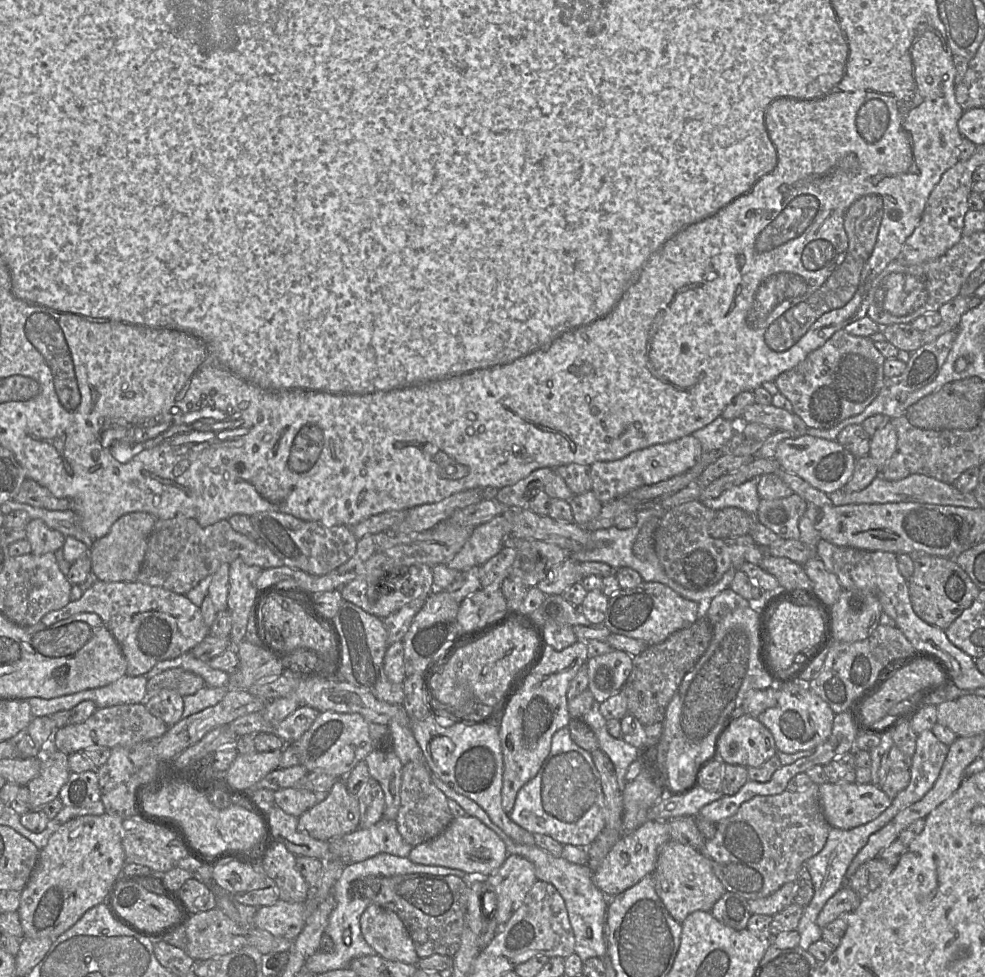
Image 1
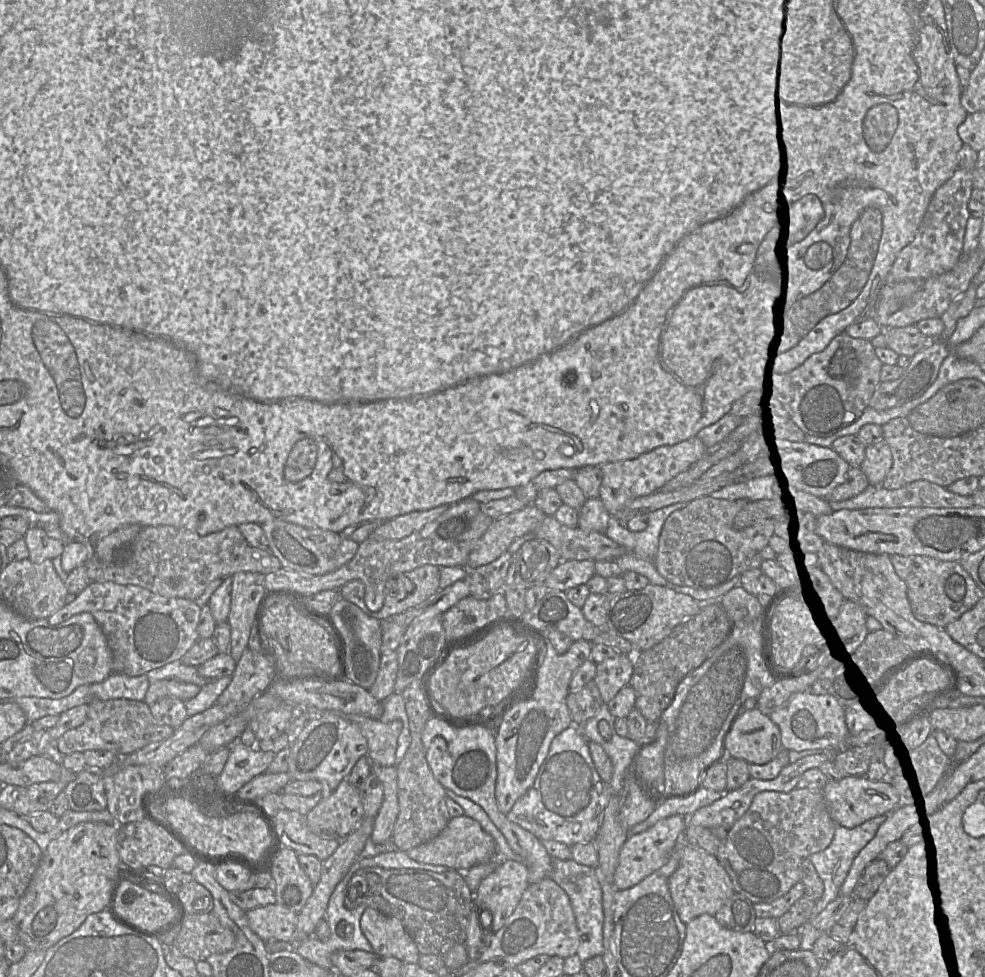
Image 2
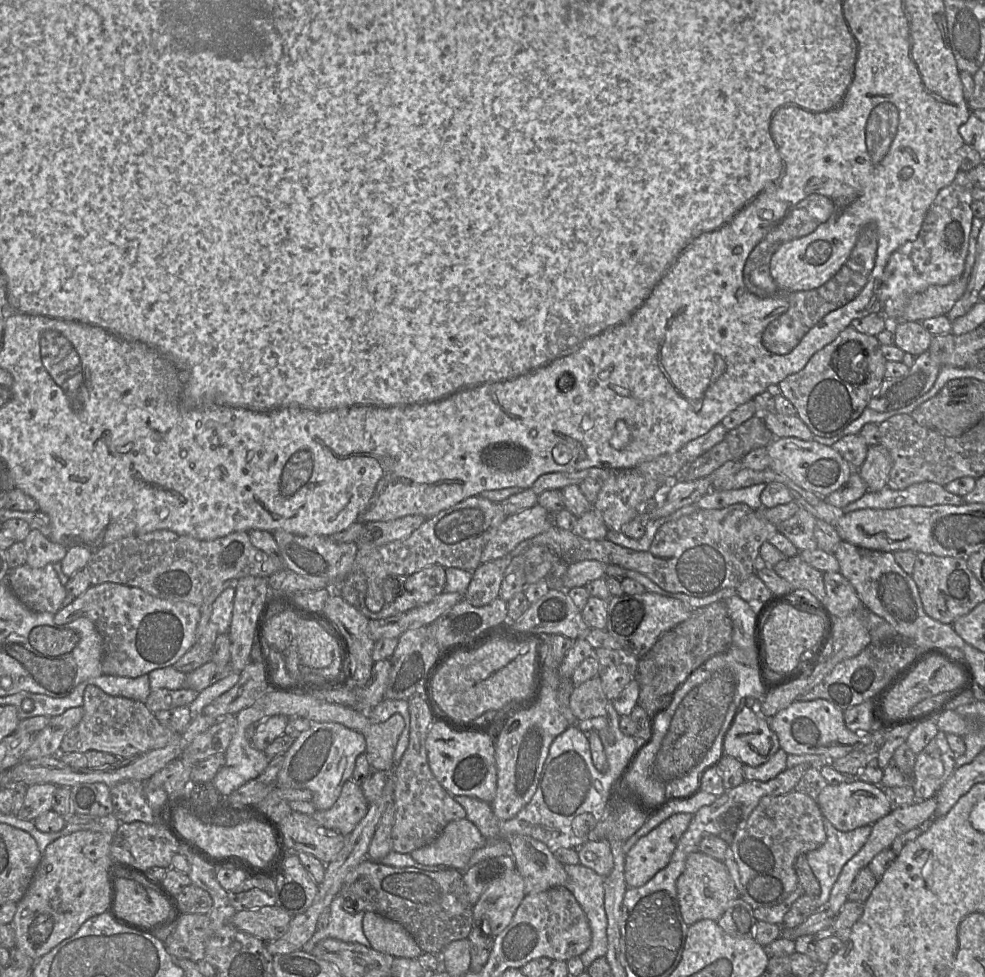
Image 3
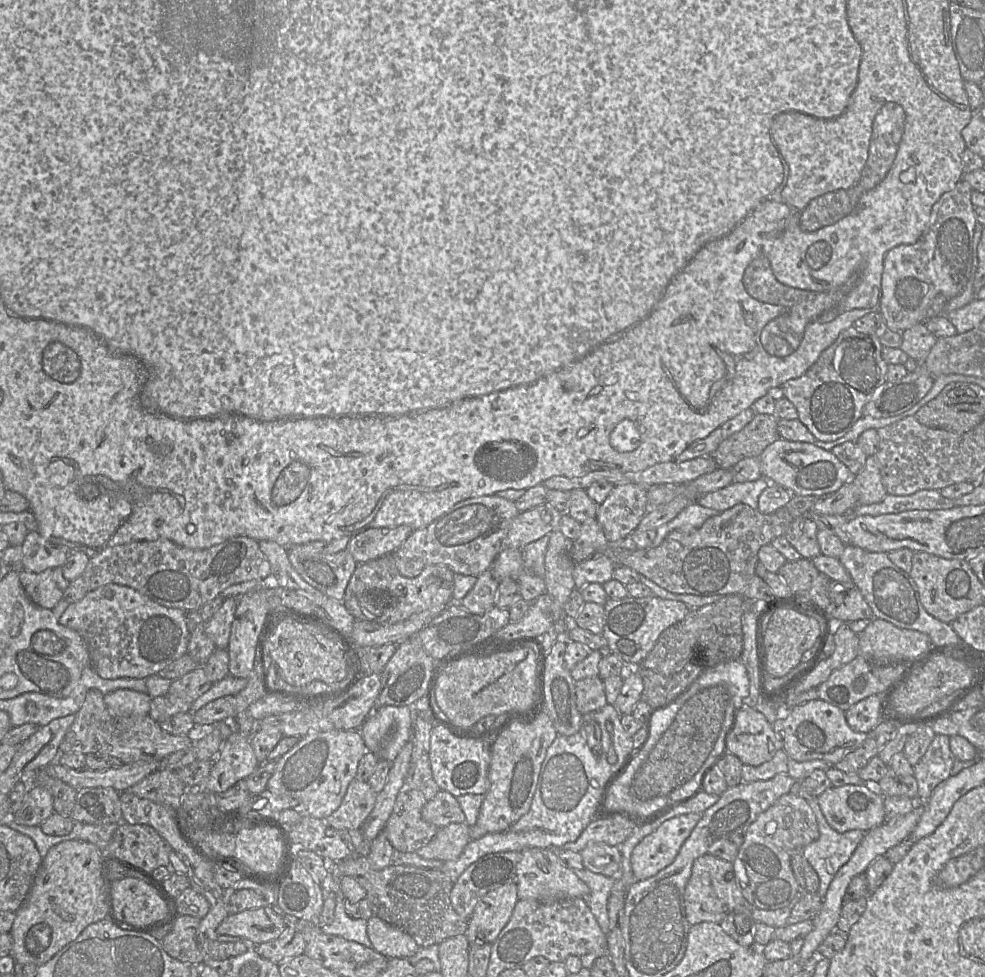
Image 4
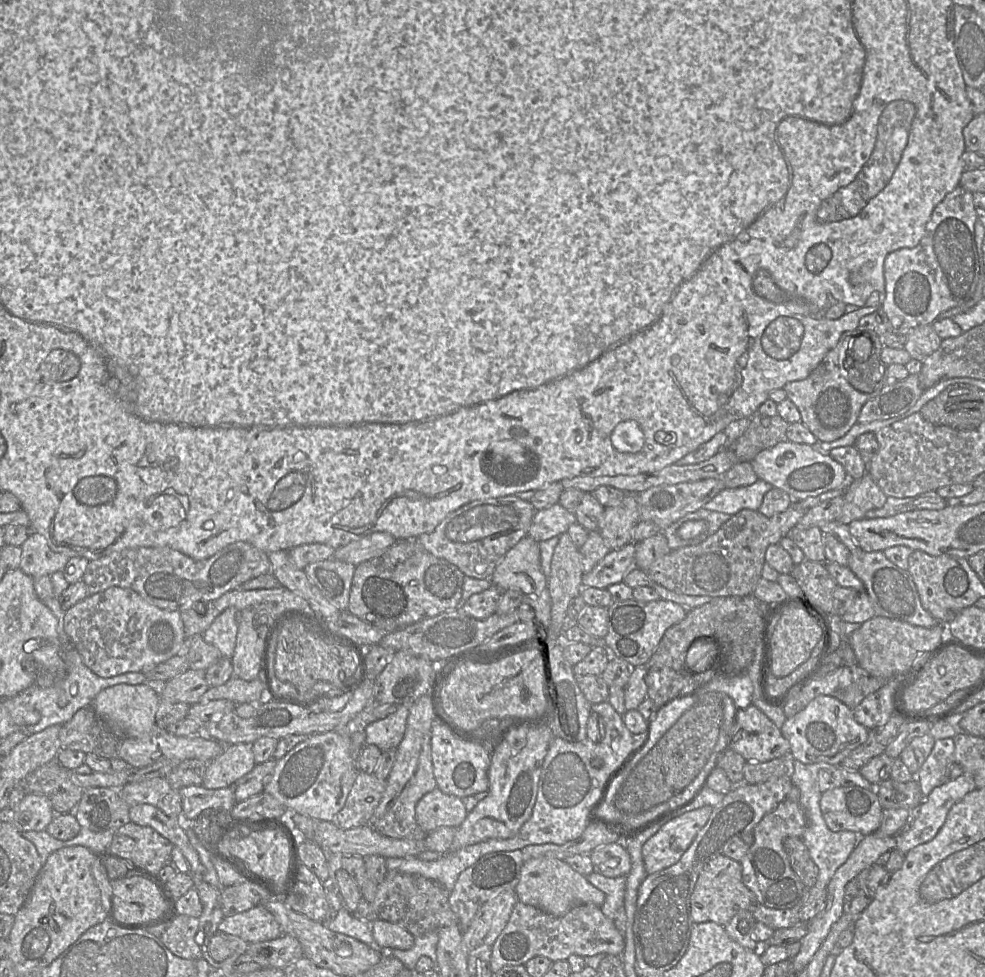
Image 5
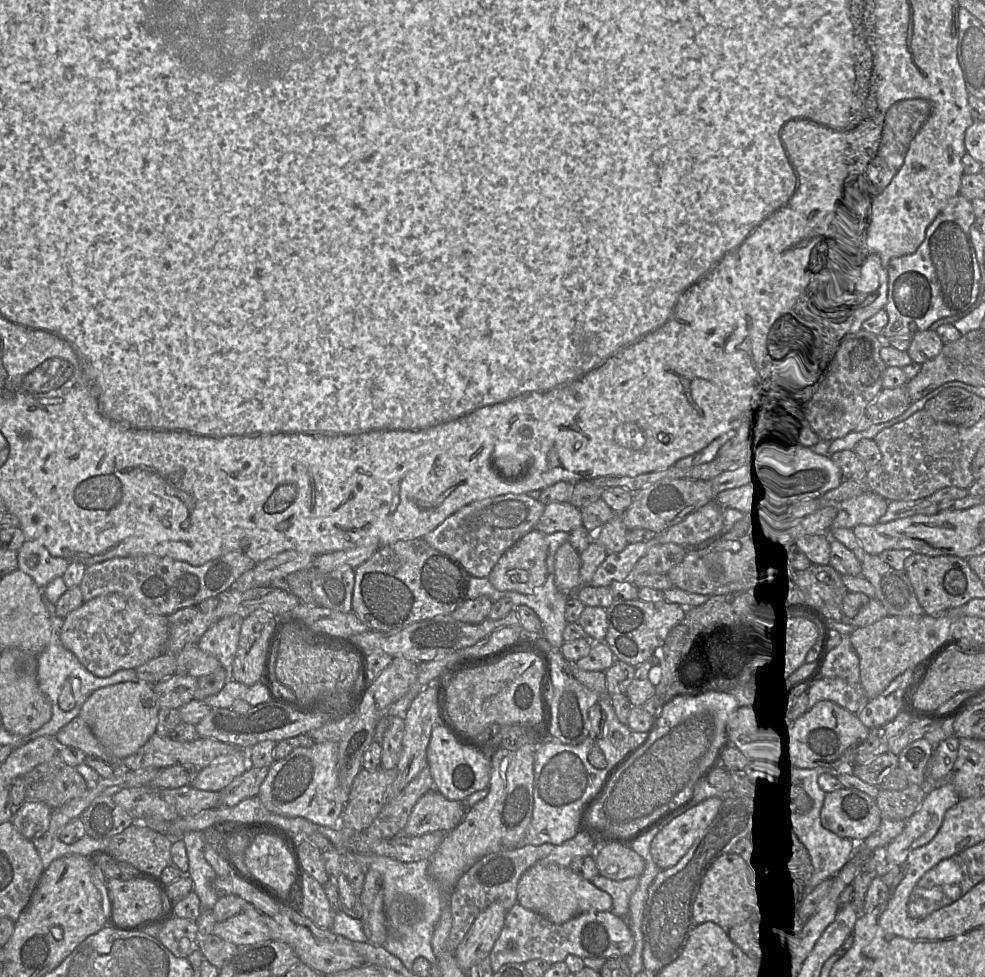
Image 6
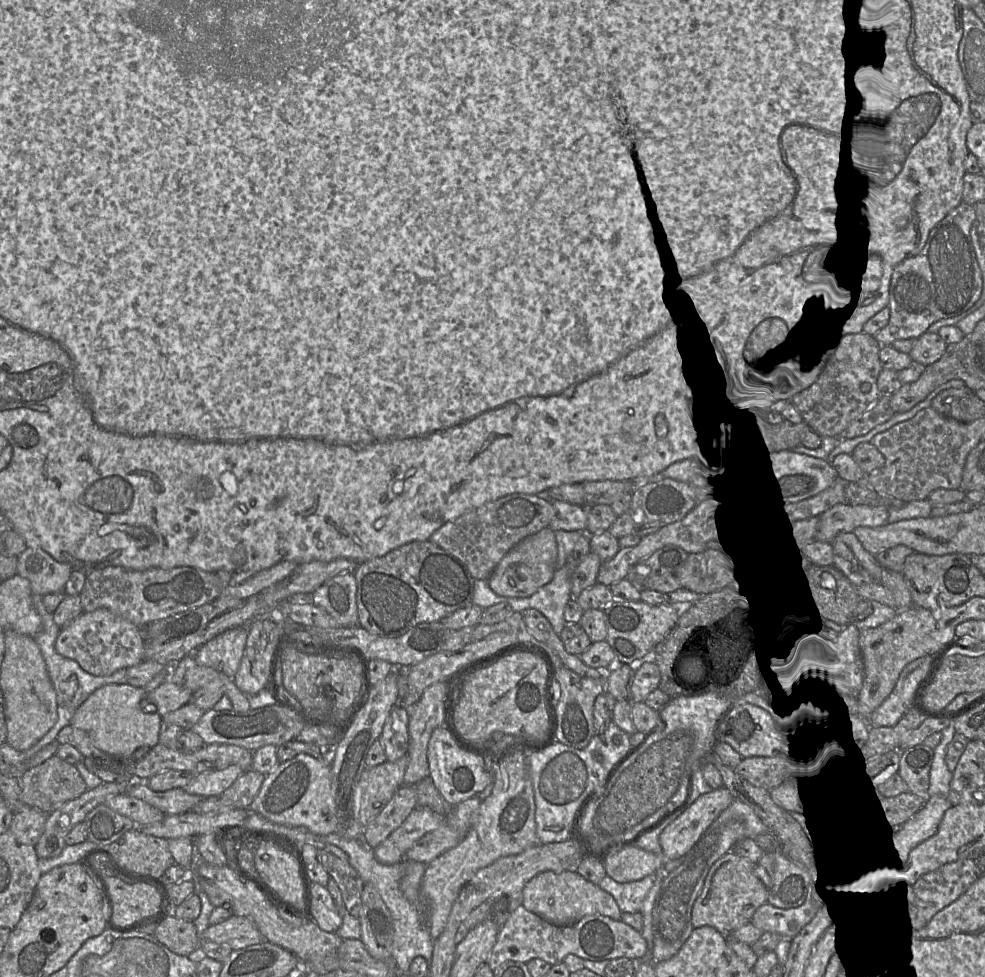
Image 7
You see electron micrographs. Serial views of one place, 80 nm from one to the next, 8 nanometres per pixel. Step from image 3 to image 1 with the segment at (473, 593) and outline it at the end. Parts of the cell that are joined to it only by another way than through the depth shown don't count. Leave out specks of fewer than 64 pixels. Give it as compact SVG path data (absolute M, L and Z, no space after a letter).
M503 546L501 550L479 567L481 589L500 589L502 581L510 575L510 569L516 557L516 549Z

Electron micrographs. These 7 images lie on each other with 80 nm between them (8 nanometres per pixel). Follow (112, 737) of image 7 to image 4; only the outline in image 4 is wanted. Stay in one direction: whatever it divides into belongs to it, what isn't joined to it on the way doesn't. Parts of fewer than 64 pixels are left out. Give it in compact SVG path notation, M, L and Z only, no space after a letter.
M117 689L104 695L104 703L112 715L149 715L152 698L143 692Z

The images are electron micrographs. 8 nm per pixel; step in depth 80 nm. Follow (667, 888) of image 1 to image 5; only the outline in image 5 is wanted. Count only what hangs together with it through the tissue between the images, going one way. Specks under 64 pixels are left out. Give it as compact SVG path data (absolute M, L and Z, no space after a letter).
M722 854L705 864L690 898L691 918L695 924L714 922L726 926L738 912L752 909L755 905L754 894L743 883L740 862Z

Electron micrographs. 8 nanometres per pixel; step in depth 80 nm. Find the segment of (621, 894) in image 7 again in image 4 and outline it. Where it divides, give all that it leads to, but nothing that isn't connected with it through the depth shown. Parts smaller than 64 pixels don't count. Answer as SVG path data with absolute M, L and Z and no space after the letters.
M586 868L573 871L589 887L590 891L583 899L595 916L601 930L608 935L610 926L608 898L616 878L594 873Z

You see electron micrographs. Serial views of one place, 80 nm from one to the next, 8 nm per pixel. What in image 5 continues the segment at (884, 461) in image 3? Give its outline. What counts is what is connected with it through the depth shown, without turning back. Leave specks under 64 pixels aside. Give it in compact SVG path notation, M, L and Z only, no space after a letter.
M868 473L859 479L849 480L838 521L849 525L854 520L861 520L869 510L883 507L886 500L887 496Z

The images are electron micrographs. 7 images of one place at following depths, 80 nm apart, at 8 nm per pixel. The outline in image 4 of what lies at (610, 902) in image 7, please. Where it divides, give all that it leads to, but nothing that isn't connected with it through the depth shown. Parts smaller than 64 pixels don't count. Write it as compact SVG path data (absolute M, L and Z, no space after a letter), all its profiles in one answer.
M531 847L521 851L521 859L516 866L518 899L556 900L559 898L583 898L589 887L572 869L562 863L548 848Z

